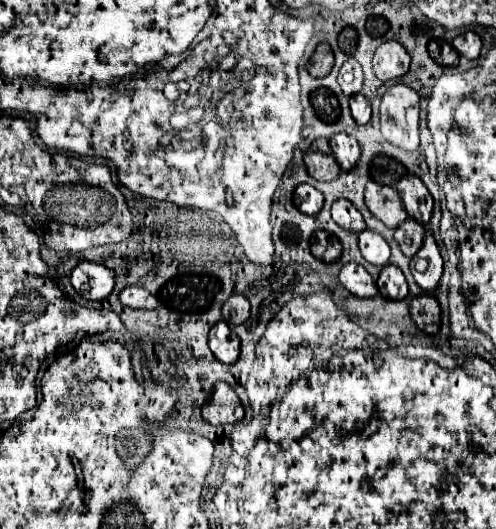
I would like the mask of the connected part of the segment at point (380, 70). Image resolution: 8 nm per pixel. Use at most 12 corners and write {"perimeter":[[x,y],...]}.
{"perimeter":[[395,42],[375,50],[379,80],[393,80],[409,70],[407,50]]}

